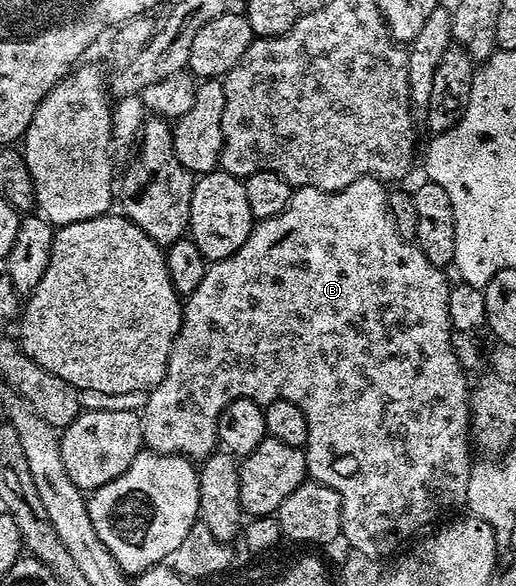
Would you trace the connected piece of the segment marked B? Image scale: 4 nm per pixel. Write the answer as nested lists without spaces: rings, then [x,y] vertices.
[[[357,178],[339,190],[297,187],[291,193],[290,203],[284,212],[261,219],[250,231],[248,240],[244,240],[242,247],[232,257],[210,262],[204,272],[204,280],[200,280],[200,288],[185,299],[180,332],[172,344],[164,380],[160,380],[160,384],[147,393],[146,403],[140,411],[145,449],[156,454],[181,454],[191,460],[207,458],[215,453],[219,445],[218,421],[232,400],[253,398],[259,404],[275,402],[278,398],[288,400],[296,404],[308,420],[310,441],[306,469],[309,477],[332,488],[342,501],[341,537],[346,538],[355,555],[367,560],[393,559],[407,544],[421,539],[427,531],[453,515],[457,506],[466,506],[472,465],[471,391],[468,386],[466,390],[467,371],[462,369],[460,360],[456,360],[456,352],[452,352],[452,327],[448,316],[451,283],[446,282],[442,274],[445,274],[443,267],[432,264],[432,260],[424,256],[417,244],[396,232],[396,220],[392,220],[390,207],[390,190],[381,178]]]

